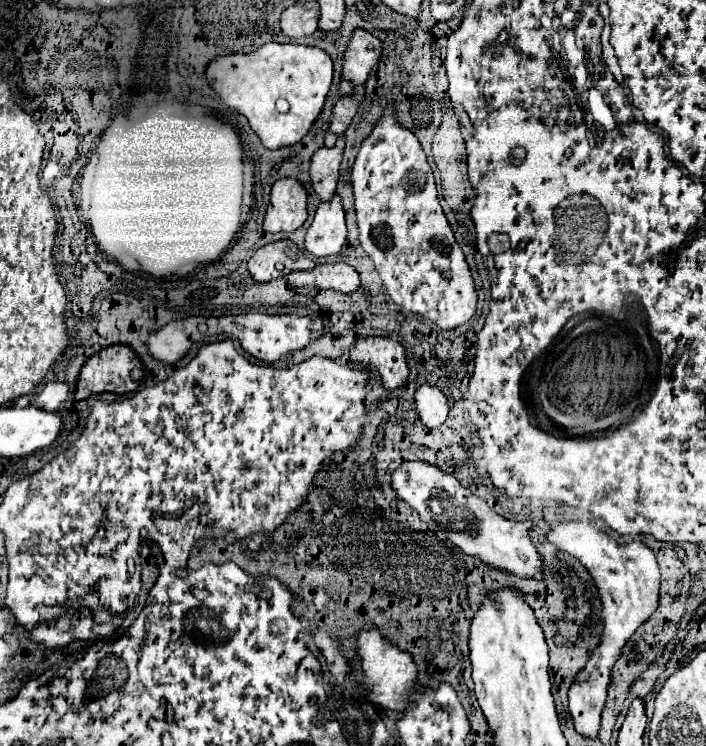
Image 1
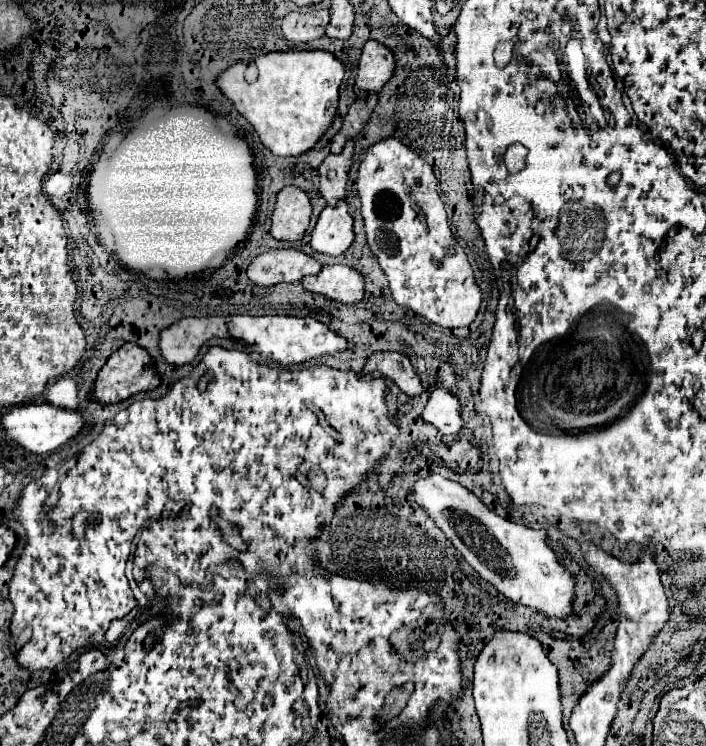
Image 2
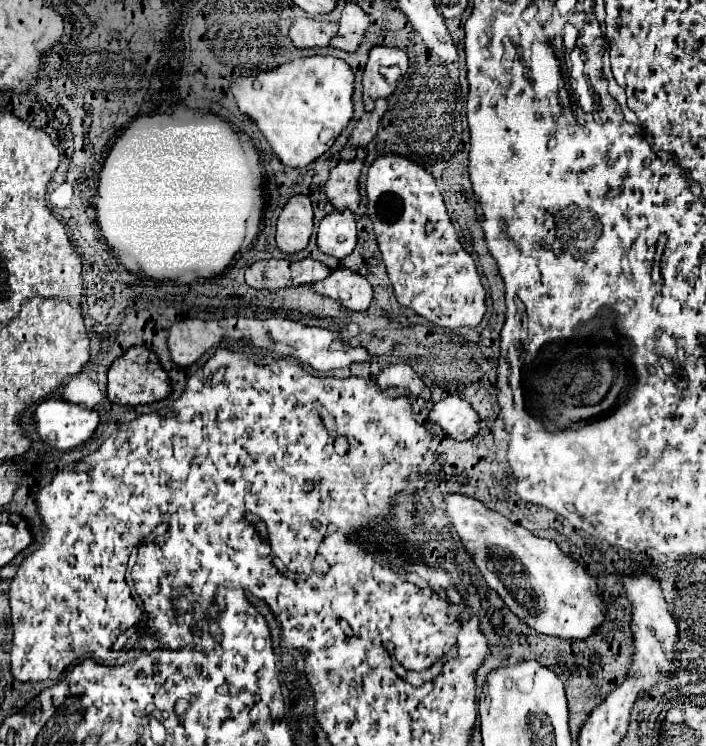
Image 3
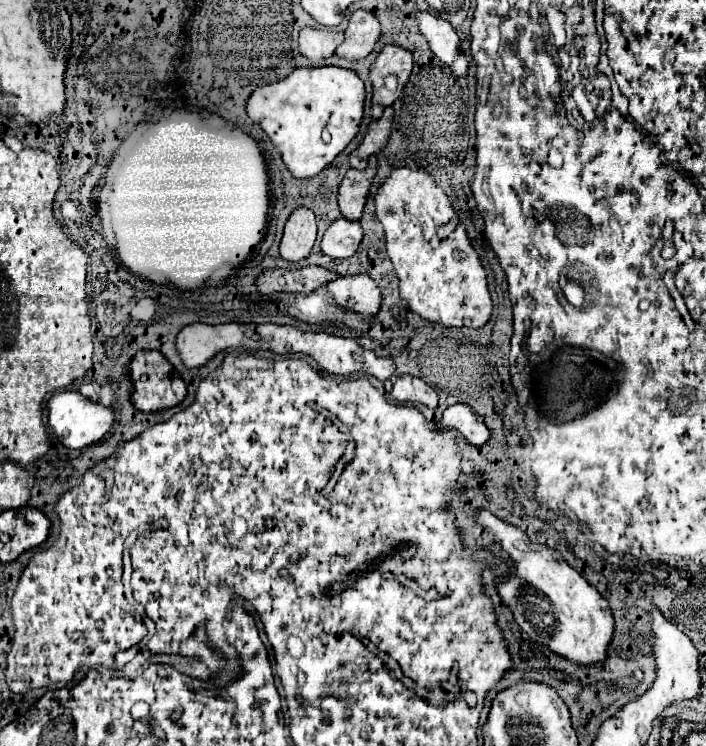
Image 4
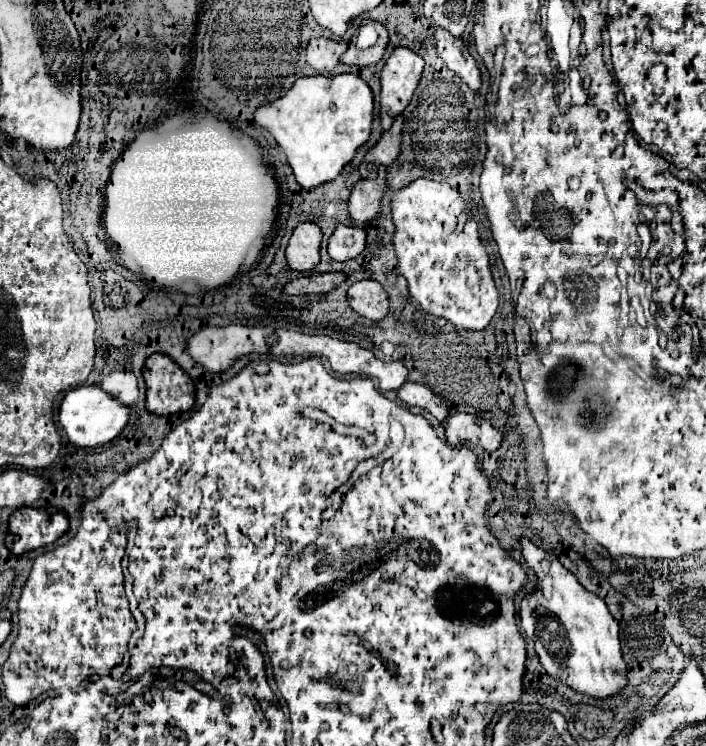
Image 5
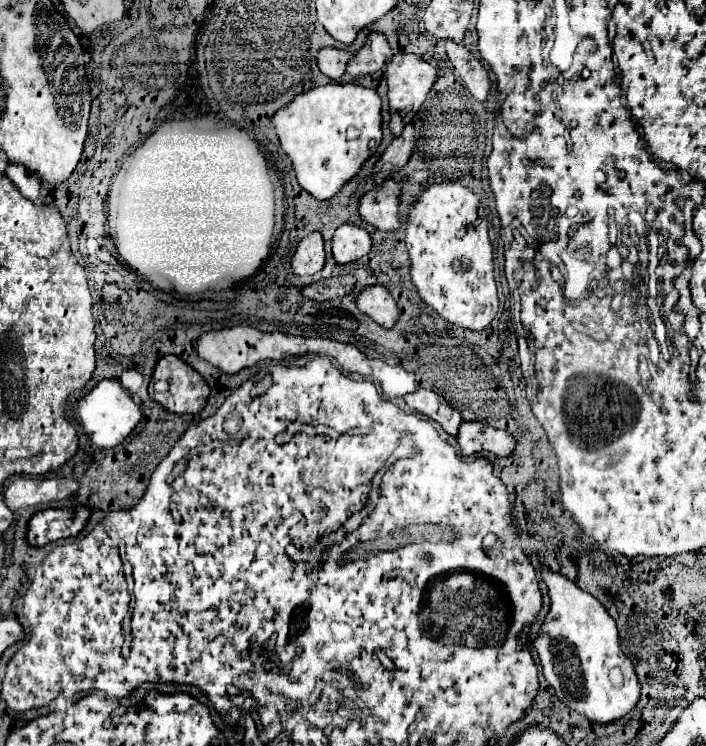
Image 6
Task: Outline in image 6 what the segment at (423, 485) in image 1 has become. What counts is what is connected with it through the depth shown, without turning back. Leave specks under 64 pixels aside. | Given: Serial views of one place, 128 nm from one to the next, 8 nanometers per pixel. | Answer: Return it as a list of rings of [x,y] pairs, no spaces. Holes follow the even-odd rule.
[[[542,568],[542,580],[552,600],[542,634],[534,640],[542,670],[560,702],[594,724],[610,724],[634,710],[640,682],[630,658],[620,650],[614,618],[604,606],[562,574]]]

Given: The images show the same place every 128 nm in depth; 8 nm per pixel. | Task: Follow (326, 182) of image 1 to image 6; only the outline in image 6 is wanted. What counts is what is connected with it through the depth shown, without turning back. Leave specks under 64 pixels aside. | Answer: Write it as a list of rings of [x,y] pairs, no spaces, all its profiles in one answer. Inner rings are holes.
[[[388,178],[380,190],[368,192],[360,202],[360,216],[378,230],[396,232],[400,228],[400,186]]]

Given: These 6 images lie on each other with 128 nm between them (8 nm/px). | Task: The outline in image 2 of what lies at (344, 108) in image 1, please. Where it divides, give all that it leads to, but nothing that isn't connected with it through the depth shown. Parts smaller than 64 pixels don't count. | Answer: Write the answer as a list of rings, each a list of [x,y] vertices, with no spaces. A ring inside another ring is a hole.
[[[370,94],[366,98],[366,102],[364,100],[356,100],[352,104],[350,112],[344,118],[344,124],[342,124],[340,132],[332,140],[332,152],[334,154],[340,154],[342,148],[344,148],[344,144],[346,144],[346,140],[358,136],[364,130],[364,126],[368,124],[368,120],[370,120],[370,116],[372,116],[372,112],[376,108],[376,102],[378,102],[378,96],[376,94]]]

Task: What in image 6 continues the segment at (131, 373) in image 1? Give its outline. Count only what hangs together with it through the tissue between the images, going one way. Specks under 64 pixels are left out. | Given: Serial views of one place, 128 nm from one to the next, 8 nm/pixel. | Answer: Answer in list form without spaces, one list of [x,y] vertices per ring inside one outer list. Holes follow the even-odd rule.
[[[162,356],[156,364],[152,382],[150,382],[150,396],[160,402],[168,412],[174,414],[198,414],[204,410],[210,386],[206,380],[178,356]],[[154,382],[168,382],[168,392],[158,394],[154,390]]]

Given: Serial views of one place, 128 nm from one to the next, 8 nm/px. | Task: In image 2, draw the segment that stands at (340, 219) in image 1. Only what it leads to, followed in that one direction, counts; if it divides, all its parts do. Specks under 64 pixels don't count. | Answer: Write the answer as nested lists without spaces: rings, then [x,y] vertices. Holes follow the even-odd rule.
[[[340,200],[334,208],[328,206],[322,210],[314,230],[312,230],[312,248],[322,254],[340,256],[350,248],[354,240],[352,232],[352,216],[348,212],[348,204]]]

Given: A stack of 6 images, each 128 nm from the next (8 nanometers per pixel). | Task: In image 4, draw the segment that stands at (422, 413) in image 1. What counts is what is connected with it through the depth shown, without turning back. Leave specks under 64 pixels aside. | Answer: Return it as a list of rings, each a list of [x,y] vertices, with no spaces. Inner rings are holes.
[[[466,404],[450,406],[444,412],[440,424],[442,424],[442,428],[458,430],[474,446],[484,446],[490,440],[490,430],[486,428],[484,418],[476,412],[472,412],[472,408]]]

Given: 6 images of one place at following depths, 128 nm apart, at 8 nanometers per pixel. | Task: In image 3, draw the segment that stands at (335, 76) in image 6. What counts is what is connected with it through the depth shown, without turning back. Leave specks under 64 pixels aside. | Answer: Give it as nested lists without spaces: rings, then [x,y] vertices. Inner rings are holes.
[[[300,18],[290,28],[290,38],[296,48],[324,48],[338,34],[338,22]]]

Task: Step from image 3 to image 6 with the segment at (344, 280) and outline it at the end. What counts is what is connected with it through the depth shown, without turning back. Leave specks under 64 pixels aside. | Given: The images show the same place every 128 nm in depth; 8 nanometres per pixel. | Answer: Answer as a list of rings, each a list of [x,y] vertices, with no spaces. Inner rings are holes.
[[[372,286],[364,288],[358,296],[358,308],[370,316],[376,324],[384,328],[392,328],[398,322],[398,306],[392,294],[384,286]]]

